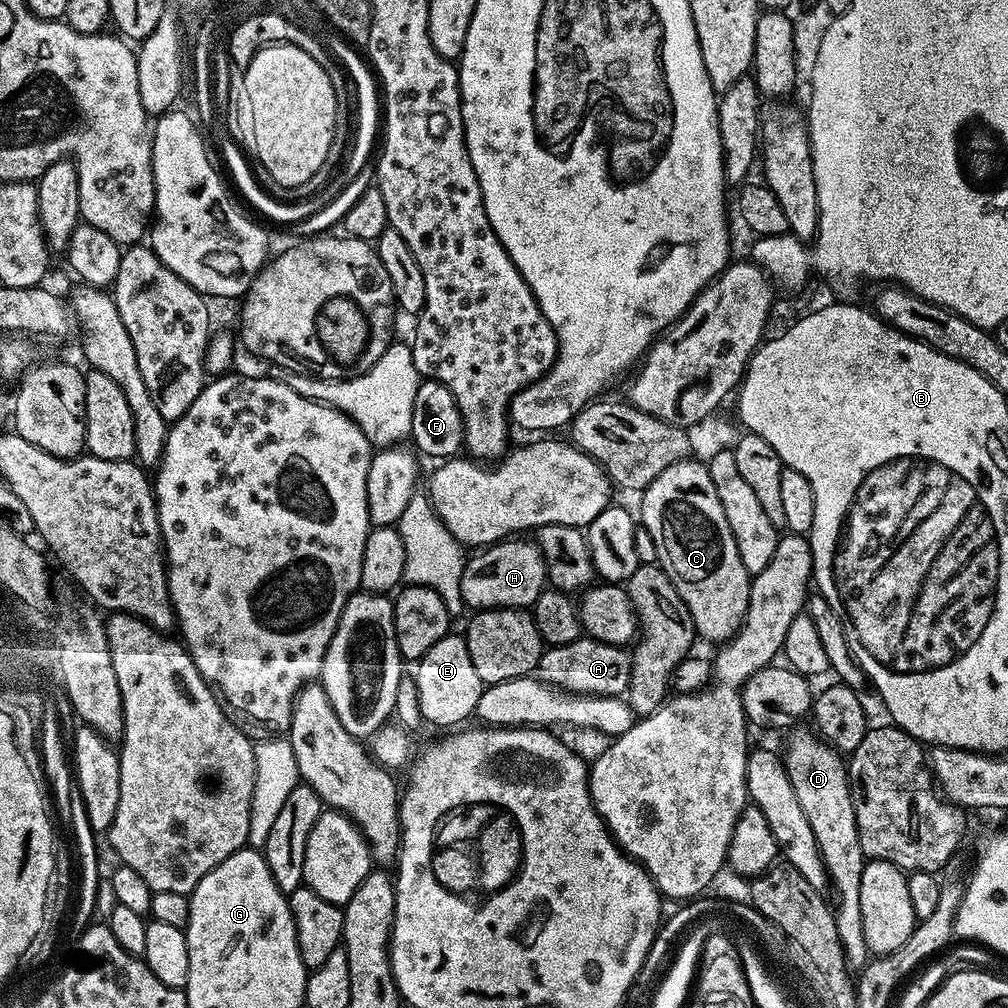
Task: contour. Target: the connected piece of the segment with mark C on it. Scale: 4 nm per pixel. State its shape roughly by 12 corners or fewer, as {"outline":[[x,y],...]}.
{"outline":[[707,463],[639,498],[697,637],[731,640],[752,581]]}

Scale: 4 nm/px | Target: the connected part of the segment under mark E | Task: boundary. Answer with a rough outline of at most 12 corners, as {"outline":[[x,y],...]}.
{"outline":[[463,635],[415,661],[416,704],[452,730],[475,713],[486,686]]}

